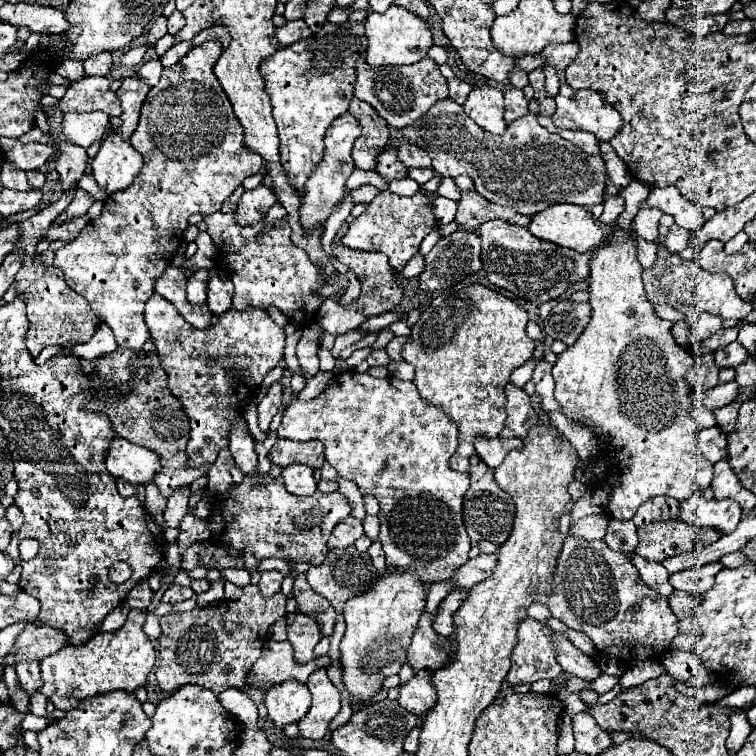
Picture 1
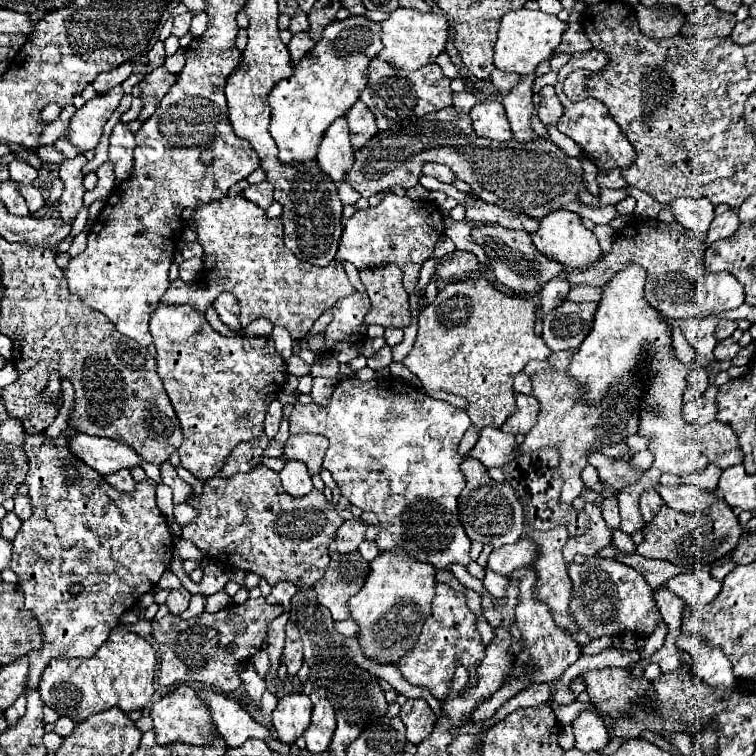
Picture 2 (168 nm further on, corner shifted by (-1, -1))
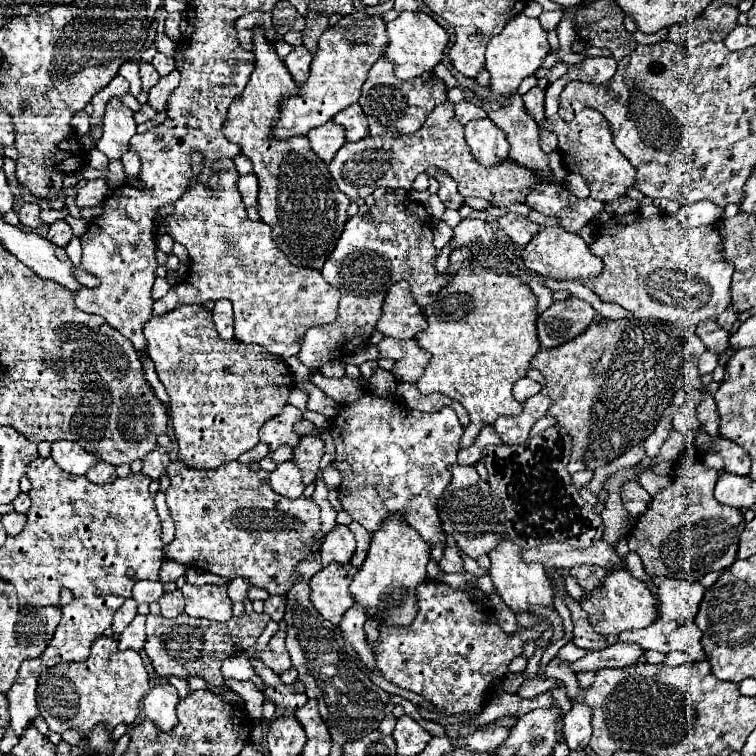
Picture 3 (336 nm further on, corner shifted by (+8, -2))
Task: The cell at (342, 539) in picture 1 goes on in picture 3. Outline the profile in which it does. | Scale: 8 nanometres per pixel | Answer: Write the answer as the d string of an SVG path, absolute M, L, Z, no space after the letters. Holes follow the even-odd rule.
M336 524L336 528L332 532L328 532L322 540L320 546L320 556L322 556L322 564L330 564L330 562L350 562L350 558L354 556L356 550L356 540L352 536L352 532L348 530L348 526Z

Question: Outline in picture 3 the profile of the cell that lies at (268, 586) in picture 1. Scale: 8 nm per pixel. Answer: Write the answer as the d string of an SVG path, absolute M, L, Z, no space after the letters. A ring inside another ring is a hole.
M278 594L268 596L268 600L264 602L264 612L266 612L274 622L280 622L280 620L282 620L284 608L286 608L286 598L284 598L284 596L278 596Z

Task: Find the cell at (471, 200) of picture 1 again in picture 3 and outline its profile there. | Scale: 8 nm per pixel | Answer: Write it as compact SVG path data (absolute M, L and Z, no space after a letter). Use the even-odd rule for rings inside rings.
M512 212L500 216L498 218L498 226L518 246L526 246L536 236L536 232L540 230L540 226L536 226L534 222L530 222L526 216L518 216L518 214L512 214Z

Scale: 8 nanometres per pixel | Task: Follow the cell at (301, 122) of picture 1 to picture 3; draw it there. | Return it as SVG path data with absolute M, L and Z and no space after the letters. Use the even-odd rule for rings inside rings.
M352 12L340 18L340 24L330 26L318 40L318 50L314 54L308 80L298 86L296 96L282 98L278 118L272 126L272 136L276 136L276 140L304 136L314 126L328 122L336 112L354 104L360 98L360 88L368 70L382 56L386 42L386 24L380 16Z

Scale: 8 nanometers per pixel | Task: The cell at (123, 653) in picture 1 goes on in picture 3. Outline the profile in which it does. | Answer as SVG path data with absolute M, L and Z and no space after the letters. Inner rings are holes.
M100 636L92 644L88 660L78 664L58 664L46 668L38 678L38 710L50 732L76 730L88 734L98 722L114 730L118 724L132 724L140 714L140 702L148 692L148 674L144 660L136 650L120 650L118 640Z

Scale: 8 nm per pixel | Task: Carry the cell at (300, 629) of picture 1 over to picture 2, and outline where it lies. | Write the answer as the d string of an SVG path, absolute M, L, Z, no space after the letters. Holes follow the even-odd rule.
M287 623L285 625L285 649L281 655L281 661L285 661L287 673L295 675L301 669L303 663L303 647L301 647L301 639L299 639L299 631L295 627L295 623Z

